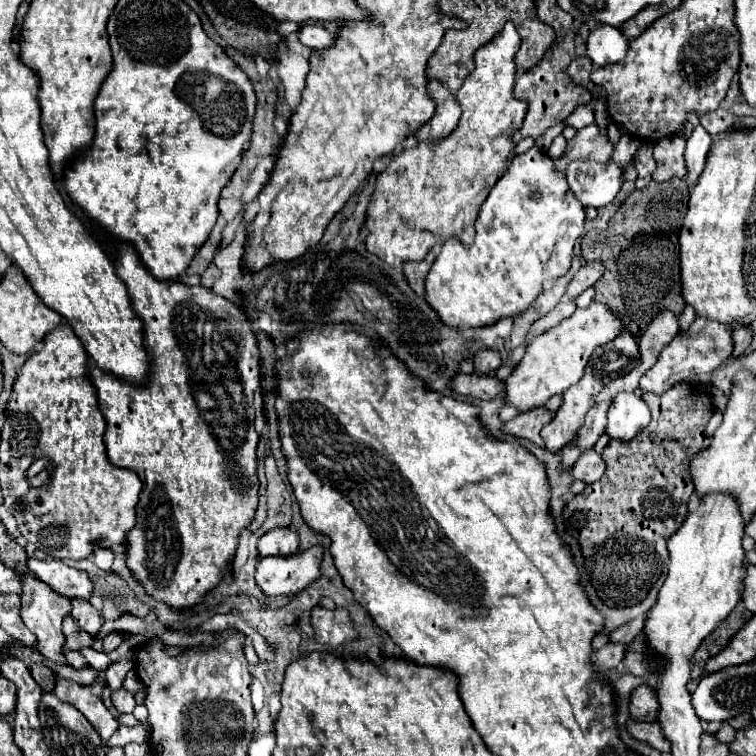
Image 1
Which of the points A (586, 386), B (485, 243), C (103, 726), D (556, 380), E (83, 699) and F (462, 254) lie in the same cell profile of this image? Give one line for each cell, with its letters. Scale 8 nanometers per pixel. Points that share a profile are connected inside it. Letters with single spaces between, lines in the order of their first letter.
A
B F
C E
D

